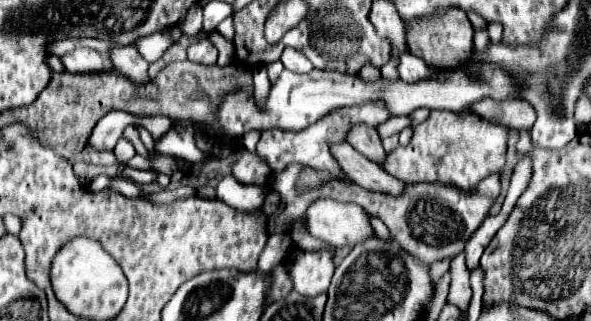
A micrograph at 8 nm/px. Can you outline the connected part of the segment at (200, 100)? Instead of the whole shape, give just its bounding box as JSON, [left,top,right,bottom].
[23,61,251,157]

